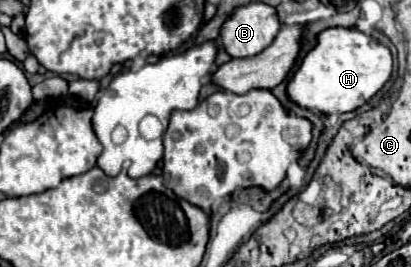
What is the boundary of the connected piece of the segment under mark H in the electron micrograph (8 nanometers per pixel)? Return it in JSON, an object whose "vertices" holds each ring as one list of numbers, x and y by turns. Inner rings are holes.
{"vertices":[[333,27,317,37,317,45,303,57,295,75,287,85,289,99,299,107,319,113,349,113,363,107,375,97,393,73,393,57,389,47,357,29]]}

